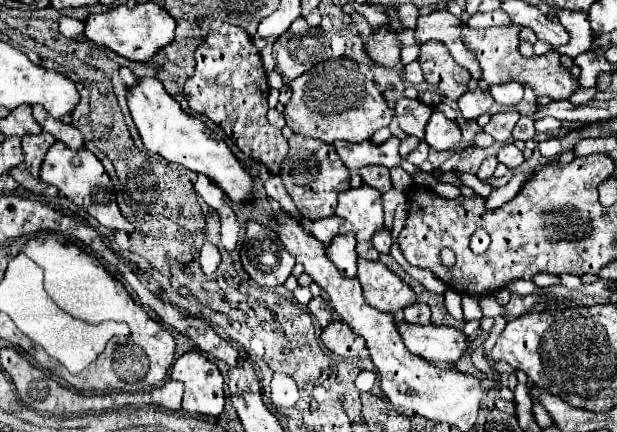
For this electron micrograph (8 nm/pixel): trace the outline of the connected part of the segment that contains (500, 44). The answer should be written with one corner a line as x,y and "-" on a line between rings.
519,25
509,27
489,27
489,29
471,29
461,27
465,45
475,51
481,67
483,67
483,79
489,85
499,85
507,81
519,81
533,87
535,95
547,95
553,99
567,99
577,89
577,79
571,77
571,73
559,63
559,53
551,51
543,57
533,55
531,59
521,57
519,53

